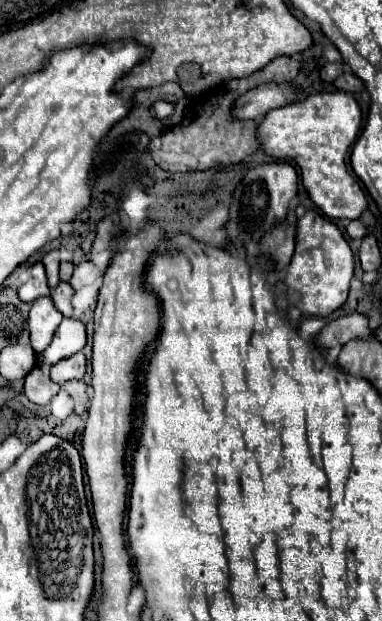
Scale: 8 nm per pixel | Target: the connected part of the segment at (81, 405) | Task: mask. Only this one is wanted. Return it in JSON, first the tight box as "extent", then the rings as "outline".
{"extent":[64,381,90,415],"outline":[[[68,381],[68,383],[64,383],[64,387],[76,403],[76,413],[82,415],[88,409],[88,401],[90,401],[88,399],[88,385],[84,381]]]}

